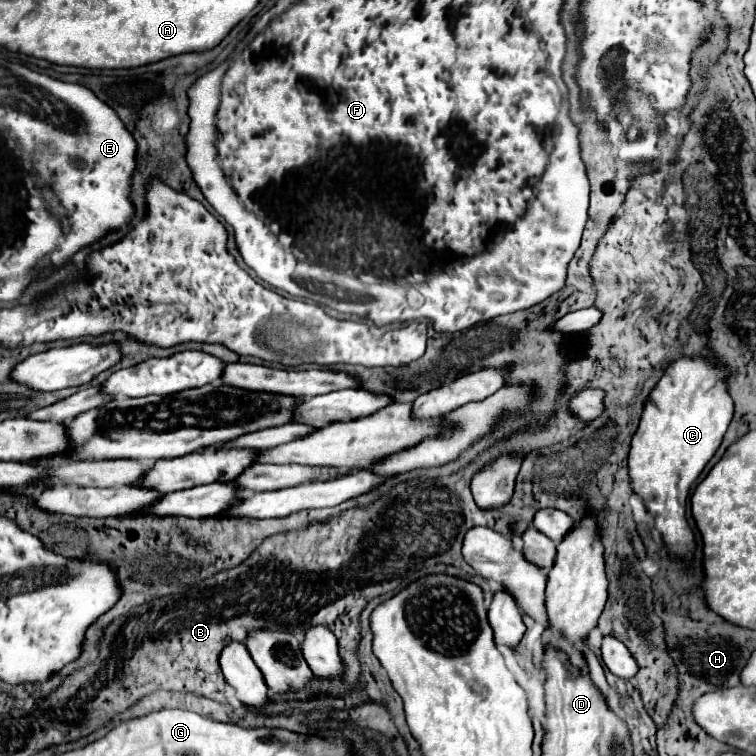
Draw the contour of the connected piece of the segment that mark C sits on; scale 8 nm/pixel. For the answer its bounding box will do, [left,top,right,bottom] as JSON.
[628,357,734,559]

